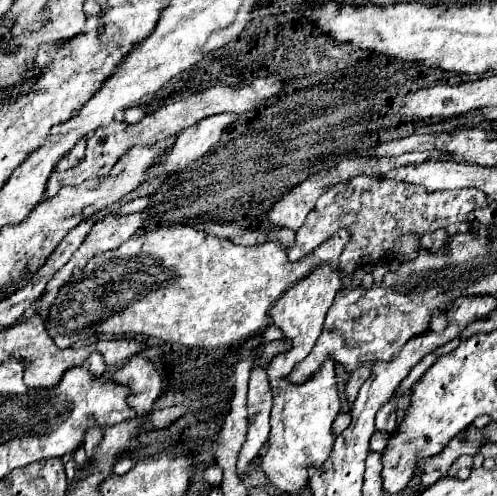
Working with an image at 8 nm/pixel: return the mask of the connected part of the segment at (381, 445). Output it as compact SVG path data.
M376 432L376 434L372 436L372 440L370 440L370 448L372 448L374 452L382 452L382 450L386 448L388 440L390 440L390 434L386 434L386 432Z

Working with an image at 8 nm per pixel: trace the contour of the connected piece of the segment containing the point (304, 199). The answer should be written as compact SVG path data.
M310 176L302 184L296 184L292 192L288 192L282 200L272 206L272 210L268 212L270 222L296 232L304 224L308 212L314 208L314 202L314 176Z

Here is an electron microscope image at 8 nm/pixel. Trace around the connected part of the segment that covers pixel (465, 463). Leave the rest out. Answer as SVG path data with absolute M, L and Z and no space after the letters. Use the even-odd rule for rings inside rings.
M460 456L460 460L456 460L456 464L452 464L452 476L454 478L466 478L472 470L472 456Z

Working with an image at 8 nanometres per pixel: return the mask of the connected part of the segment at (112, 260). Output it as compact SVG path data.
M162 226L144 234L134 234L118 250L94 256L82 270L80 280L60 288L60 294L50 308L48 332L58 348L68 348L78 340L94 334L108 336L152 336L168 344L182 344L190 348L228 348L260 330L264 330L266 314L286 288L302 280L314 268L324 264L336 266L344 246L350 242L350 232L340 230L328 242L318 246L298 262L290 262L280 240L268 240L256 246L240 246L232 240L220 240L208 232L192 226Z

